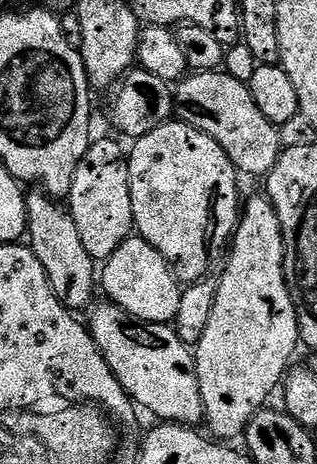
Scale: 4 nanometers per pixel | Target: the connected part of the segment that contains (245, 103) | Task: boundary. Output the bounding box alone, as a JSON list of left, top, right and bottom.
[172,70,284,176]

